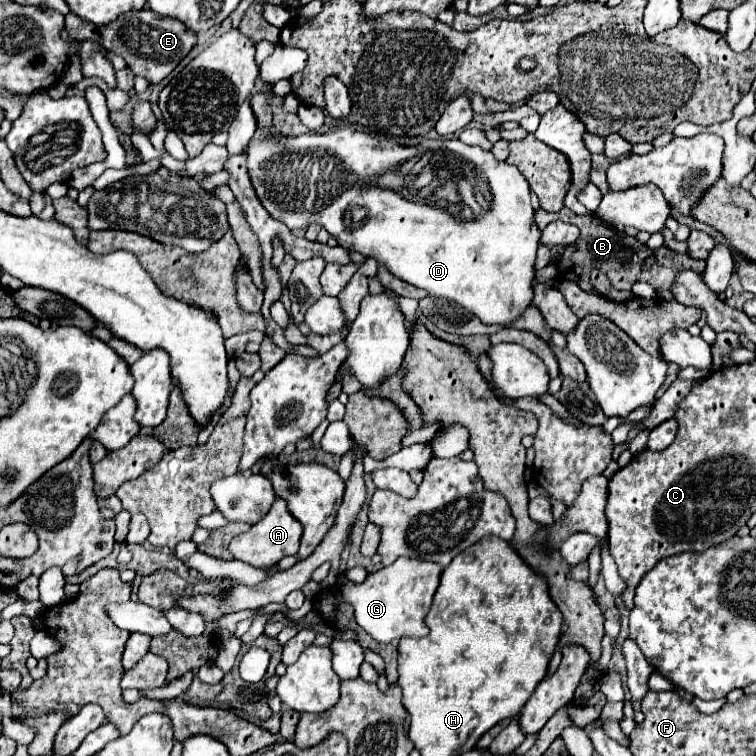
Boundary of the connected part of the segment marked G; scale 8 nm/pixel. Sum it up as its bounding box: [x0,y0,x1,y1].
[341,558,443,644]

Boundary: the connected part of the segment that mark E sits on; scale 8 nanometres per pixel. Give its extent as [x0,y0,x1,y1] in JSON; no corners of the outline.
[65,10,197,84]

